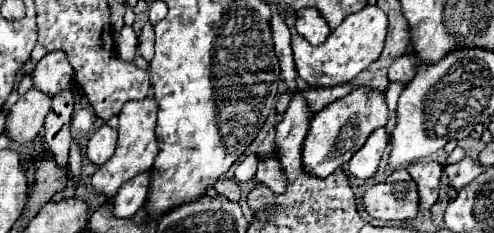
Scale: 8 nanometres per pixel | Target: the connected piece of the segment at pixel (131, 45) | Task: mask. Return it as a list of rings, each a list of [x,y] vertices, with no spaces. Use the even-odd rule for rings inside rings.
[[[123,26],[123,30],[119,32],[119,38],[117,38],[117,54],[121,60],[133,62],[135,50],[137,50],[137,36],[131,26]]]

